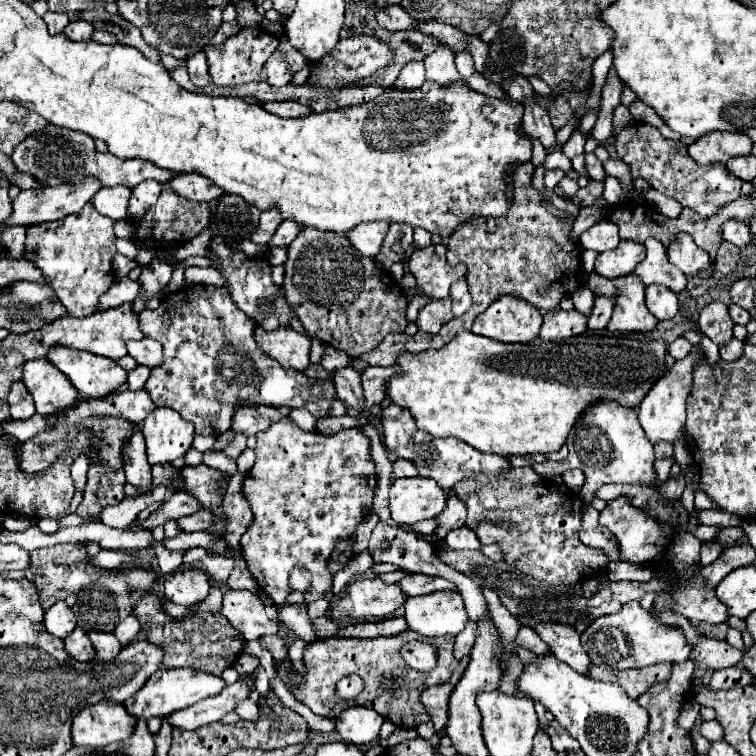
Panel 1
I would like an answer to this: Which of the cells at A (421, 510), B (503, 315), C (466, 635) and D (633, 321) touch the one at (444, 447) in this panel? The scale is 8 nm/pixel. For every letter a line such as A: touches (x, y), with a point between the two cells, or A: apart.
A: touches (432, 480)
B: apart
C: apart
D: apart

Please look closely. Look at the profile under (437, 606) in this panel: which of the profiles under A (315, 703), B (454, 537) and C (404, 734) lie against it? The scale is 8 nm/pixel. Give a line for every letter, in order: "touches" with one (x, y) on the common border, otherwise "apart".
A: touches (429, 636)
B: apart
C: apart

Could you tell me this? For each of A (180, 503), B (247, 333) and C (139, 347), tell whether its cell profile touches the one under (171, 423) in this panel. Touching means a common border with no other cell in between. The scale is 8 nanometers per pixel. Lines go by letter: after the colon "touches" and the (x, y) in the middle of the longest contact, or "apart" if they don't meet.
A: apart
B: touches (180, 416)
C: apart

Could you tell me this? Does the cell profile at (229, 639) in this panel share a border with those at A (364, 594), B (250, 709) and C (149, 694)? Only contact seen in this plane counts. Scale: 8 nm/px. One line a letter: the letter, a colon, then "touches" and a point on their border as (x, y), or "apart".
A: apart
B: apart
C: touches (193, 669)

